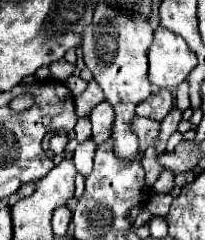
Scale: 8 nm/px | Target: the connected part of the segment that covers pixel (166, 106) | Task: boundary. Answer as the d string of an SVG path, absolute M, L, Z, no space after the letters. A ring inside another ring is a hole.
M160 89L160 91L152 93L148 97L148 101L140 103L140 109L136 113L144 115L144 117L152 117L156 121L162 121L172 109L174 109L174 97L172 97L172 93L168 89Z

